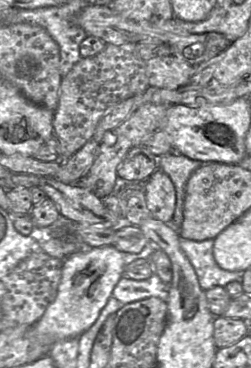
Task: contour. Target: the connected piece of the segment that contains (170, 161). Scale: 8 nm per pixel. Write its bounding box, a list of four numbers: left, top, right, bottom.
[157,151,208,233]

